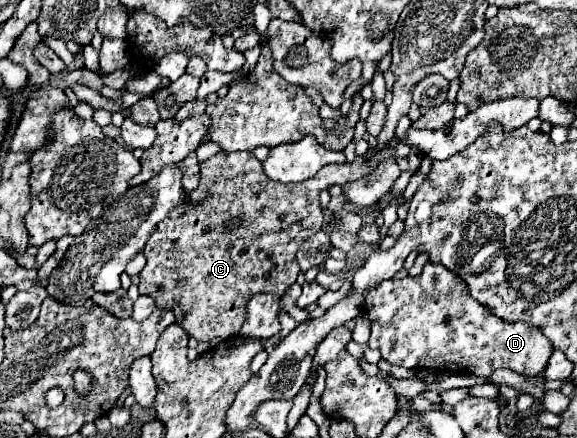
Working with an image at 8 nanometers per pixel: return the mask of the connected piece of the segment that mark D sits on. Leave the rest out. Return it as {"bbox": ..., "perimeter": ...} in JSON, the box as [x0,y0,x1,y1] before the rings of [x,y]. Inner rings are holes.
{"bbox":[362,263,554,375],"perimeter":[[[426,263],[418,277],[404,277],[404,279],[390,279],[382,281],[378,287],[370,289],[364,295],[362,303],[364,313],[370,319],[372,335],[368,341],[370,349],[380,349],[382,359],[392,365],[400,365],[406,369],[440,369],[440,371],[462,371],[472,375],[490,375],[494,369],[506,367],[520,375],[540,375],[544,373],[548,359],[554,351],[550,339],[538,331],[538,327],[530,323],[506,323],[498,319],[490,309],[482,307],[472,295],[468,293],[466,283],[452,273],[450,269],[434,263]]]}

